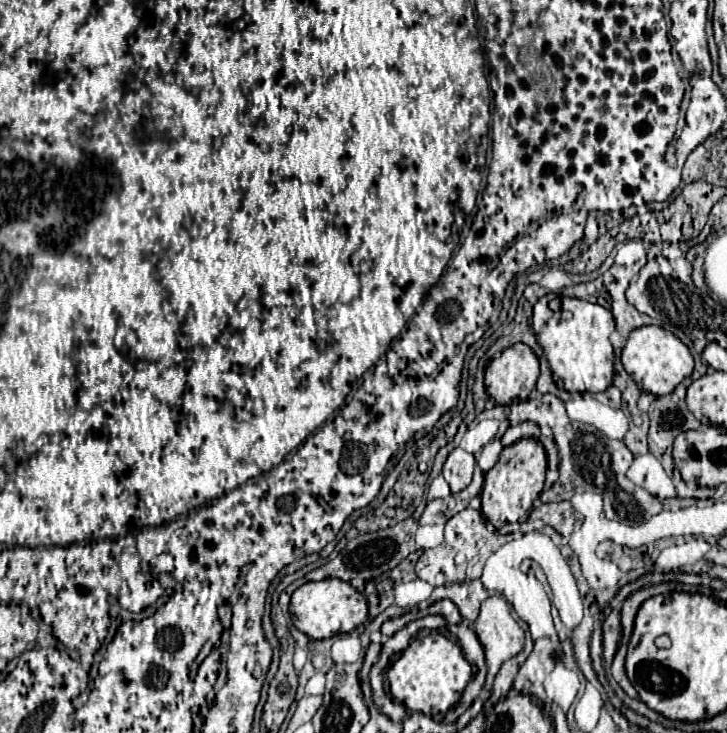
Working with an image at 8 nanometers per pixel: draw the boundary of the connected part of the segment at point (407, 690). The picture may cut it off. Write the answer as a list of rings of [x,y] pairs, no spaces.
[[[429,633],[423,639],[413,639],[387,671],[391,695],[407,709],[419,711],[423,715],[445,715],[449,709],[453,709],[471,677],[473,667],[465,659],[461,647],[441,633]]]

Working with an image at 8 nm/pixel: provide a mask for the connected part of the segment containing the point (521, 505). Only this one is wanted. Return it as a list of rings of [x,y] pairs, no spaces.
[[[521,439],[515,445],[505,447],[495,467],[485,473],[485,487],[481,491],[483,501],[481,513],[485,515],[485,519],[495,529],[501,529],[503,523],[525,521],[533,507],[533,501],[543,491],[545,471],[547,471],[547,455],[537,439]]]

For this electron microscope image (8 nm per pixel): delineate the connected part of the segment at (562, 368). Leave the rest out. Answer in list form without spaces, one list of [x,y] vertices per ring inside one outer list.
[[[547,293],[533,307],[531,327],[549,361],[553,381],[559,389],[563,385],[563,389],[569,393],[601,393],[613,385],[615,353],[609,335],[615,331],[615,319],[609,309],[589,301]]]

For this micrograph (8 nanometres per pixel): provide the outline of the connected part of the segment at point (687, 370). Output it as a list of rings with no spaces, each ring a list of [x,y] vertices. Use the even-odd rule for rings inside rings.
[[[655,325],[639,327],[629,335],[627,345],[623,347],[621,361],[623,361],[625,371],[639,385],[639,389],[645,393],[651,393],[655,397],[671,395],[675,391],[675,387],[693,373],[693,367],[695,367],[695,361],[693,361],[693,355],[689,353],[689,349],[673,333],[669,333],[661,327],[655,327]]]

